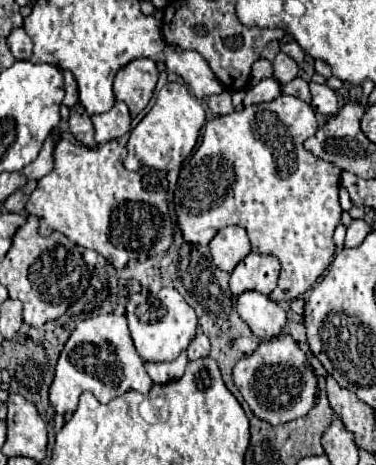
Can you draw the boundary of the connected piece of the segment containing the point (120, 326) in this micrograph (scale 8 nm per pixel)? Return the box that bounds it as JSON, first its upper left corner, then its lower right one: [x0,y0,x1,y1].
[49,315,153,417]

